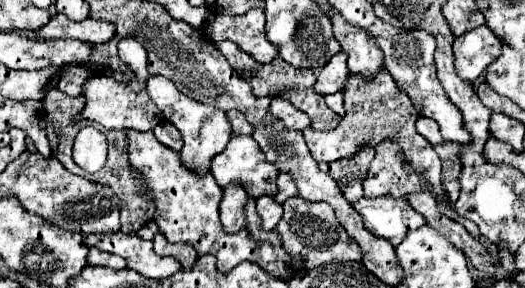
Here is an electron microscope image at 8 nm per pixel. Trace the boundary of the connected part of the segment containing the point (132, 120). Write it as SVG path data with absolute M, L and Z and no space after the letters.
M136 72L136 76L130 82L114 82L114 78L92 76L84 84L86 106L84 106L82 114L78 114L78 118L74 118L74 122L92 120L92 122L102 124L108 130L112 130L112 128L116 128L116 130L128 128L128 130L138 130L138 132L154 130L154 126L158 126L158 122L164 120L164 114L158 110L158 106L154 106L154 102L146 94L148 76L150 76L148 72Z

